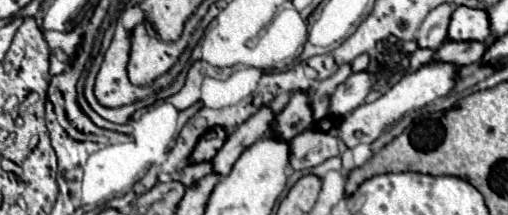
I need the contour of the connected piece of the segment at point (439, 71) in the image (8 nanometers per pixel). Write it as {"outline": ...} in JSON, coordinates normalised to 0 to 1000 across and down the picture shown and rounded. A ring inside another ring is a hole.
{"outline":[[[843,288],[835,298],[827,326],[795,353],[787,381],[780,381],[752,456],[744,456],[732,484],[713,484],[705,493],[697,521],[689,521],[681,549],[669,558],[665,595],[661,595],[661,633],[685,679],[697,688],[705,670],[732,670],[752,614],[760,614],[764,595],[772,595],[783,558],[791,558],[803,521],[823,512],[862,456],[874,456],[886,437],[886,419],[898,391],[898,335],[902,307],[894,298],[878,298],[878,288]]]}

